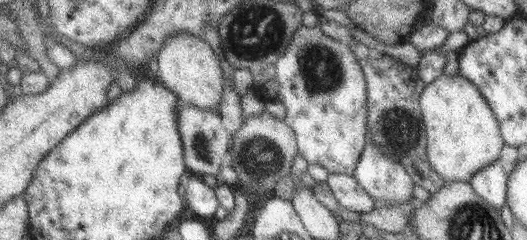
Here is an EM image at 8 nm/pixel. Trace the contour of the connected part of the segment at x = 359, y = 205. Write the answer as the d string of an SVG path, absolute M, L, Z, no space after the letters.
M330 173L326 181L339 205L348 210L362 214L372 212L377 205L353 174Z

